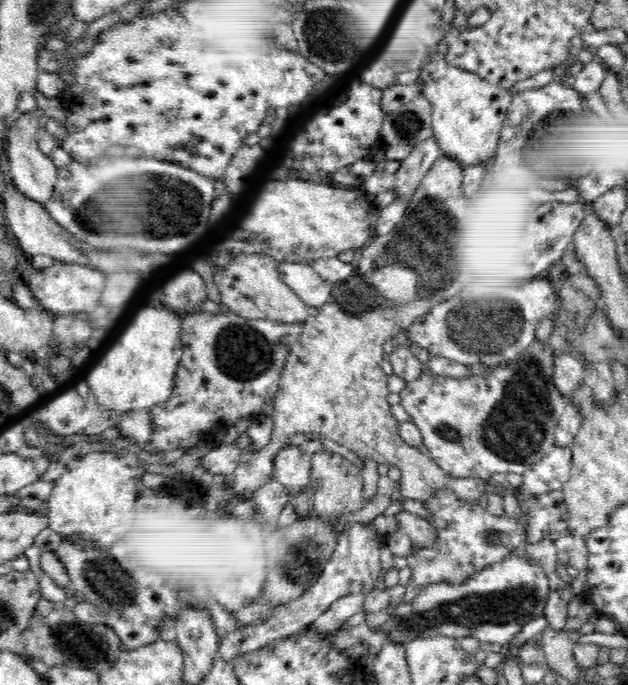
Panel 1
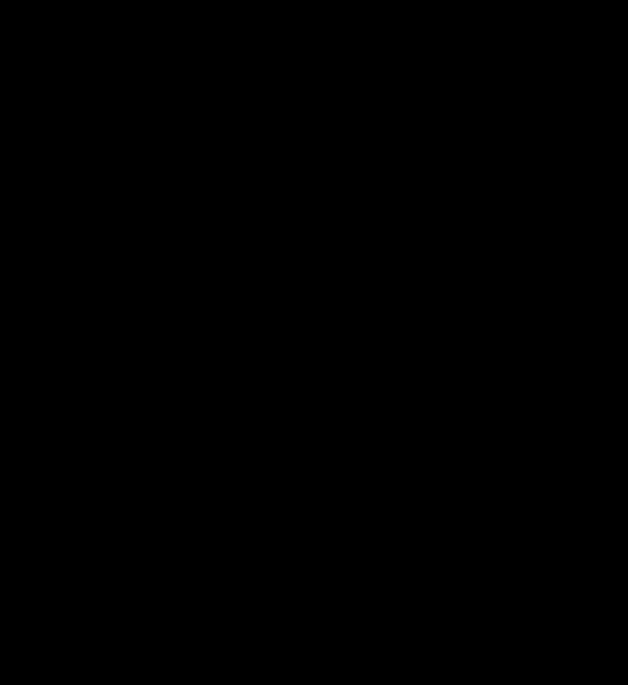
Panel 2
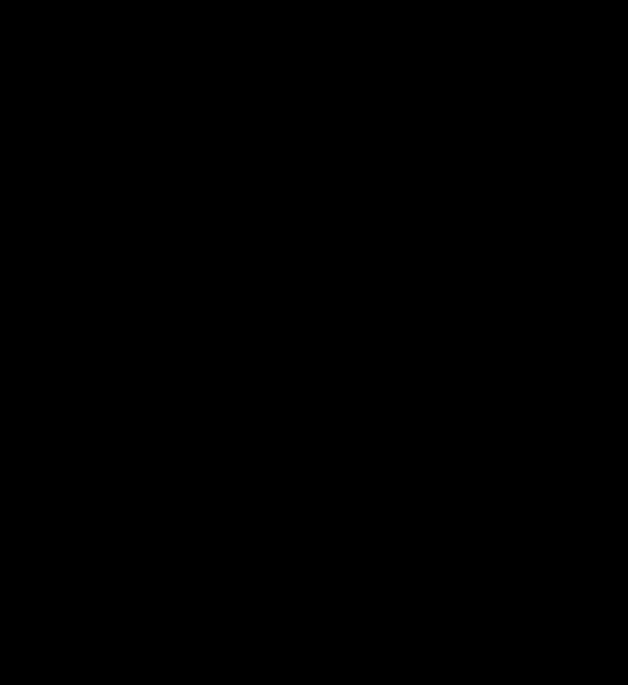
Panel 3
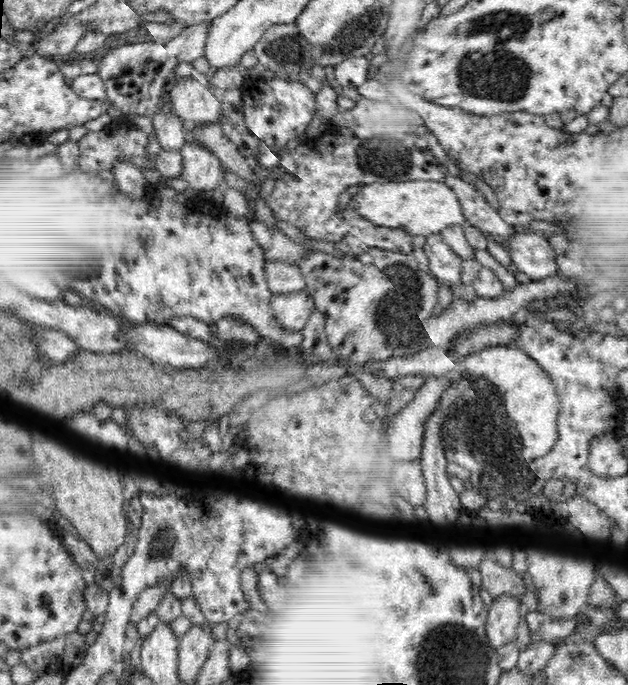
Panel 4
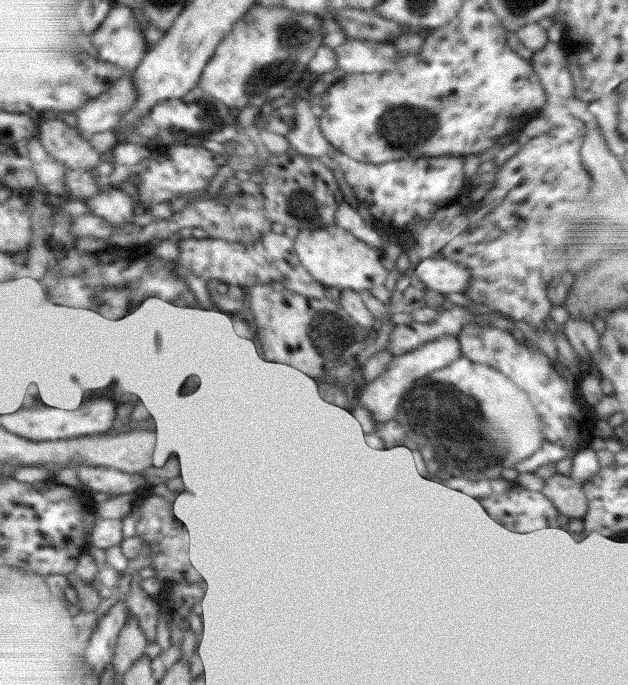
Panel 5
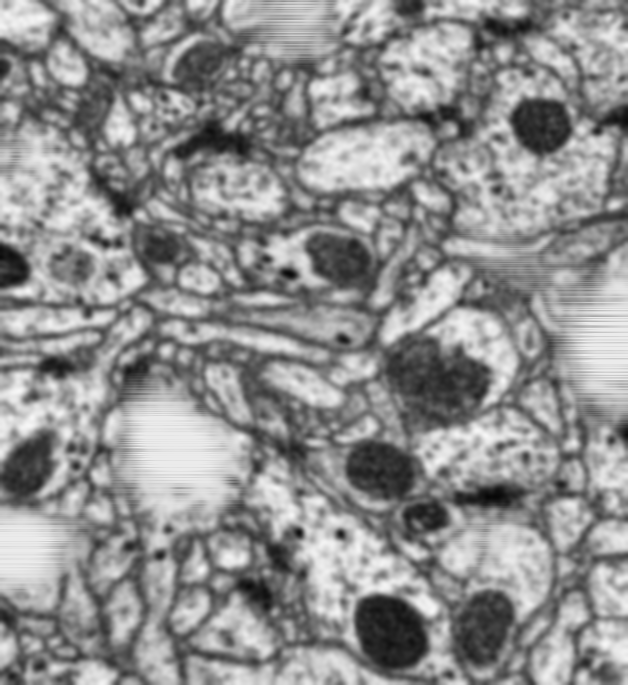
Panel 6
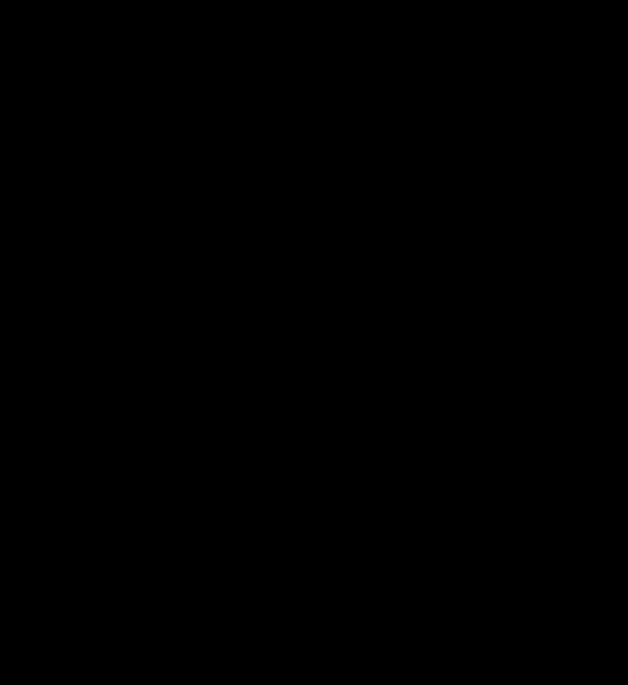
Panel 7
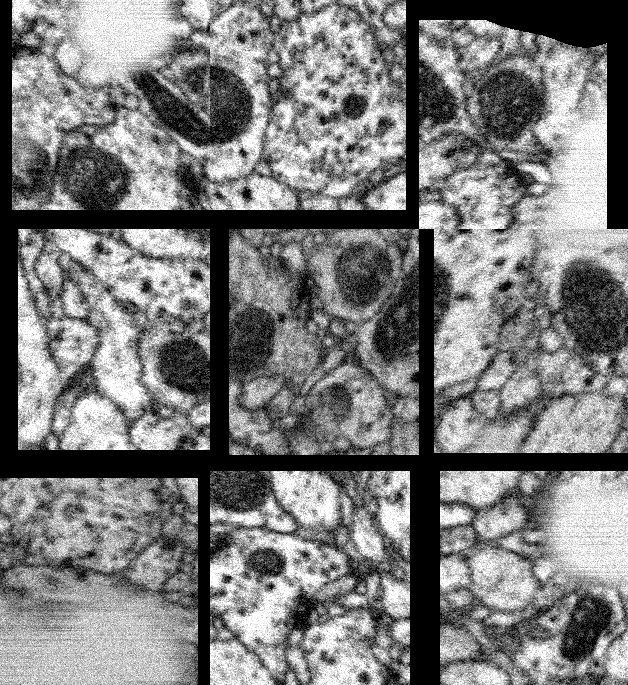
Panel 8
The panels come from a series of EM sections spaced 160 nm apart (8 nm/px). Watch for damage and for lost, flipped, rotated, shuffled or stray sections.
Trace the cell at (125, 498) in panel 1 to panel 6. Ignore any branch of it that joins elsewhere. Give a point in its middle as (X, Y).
(515, 581)

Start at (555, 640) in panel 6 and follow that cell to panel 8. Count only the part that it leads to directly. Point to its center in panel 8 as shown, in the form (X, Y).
(30, 390)

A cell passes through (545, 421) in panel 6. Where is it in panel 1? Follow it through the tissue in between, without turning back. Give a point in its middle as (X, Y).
(10, 533)

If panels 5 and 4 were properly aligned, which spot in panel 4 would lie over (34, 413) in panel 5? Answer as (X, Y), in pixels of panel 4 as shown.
(129, 329)

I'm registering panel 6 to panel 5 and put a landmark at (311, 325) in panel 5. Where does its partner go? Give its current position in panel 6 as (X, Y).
(299, 255)

